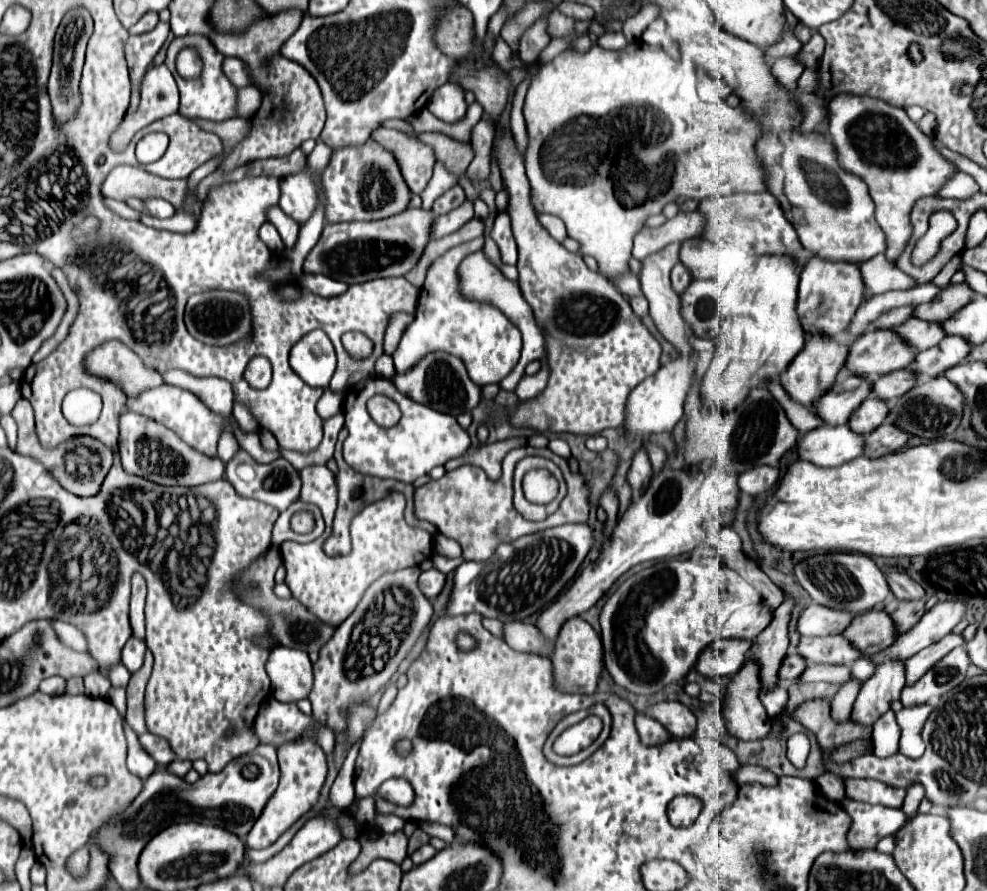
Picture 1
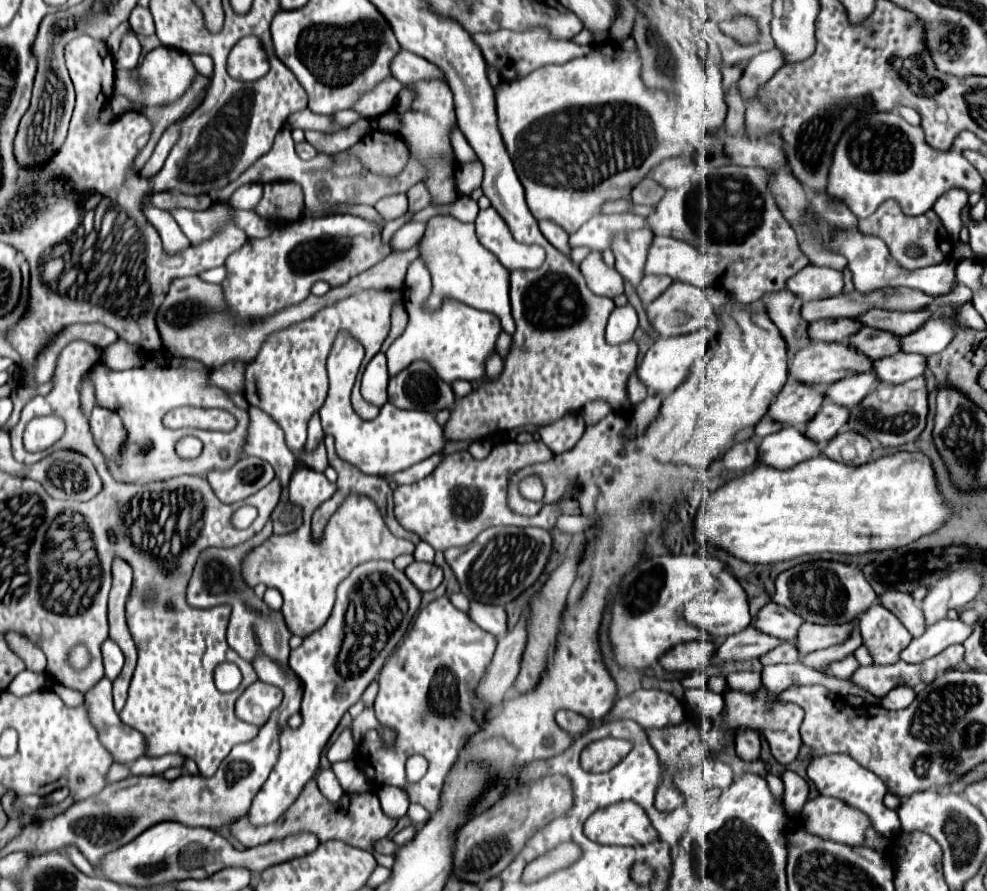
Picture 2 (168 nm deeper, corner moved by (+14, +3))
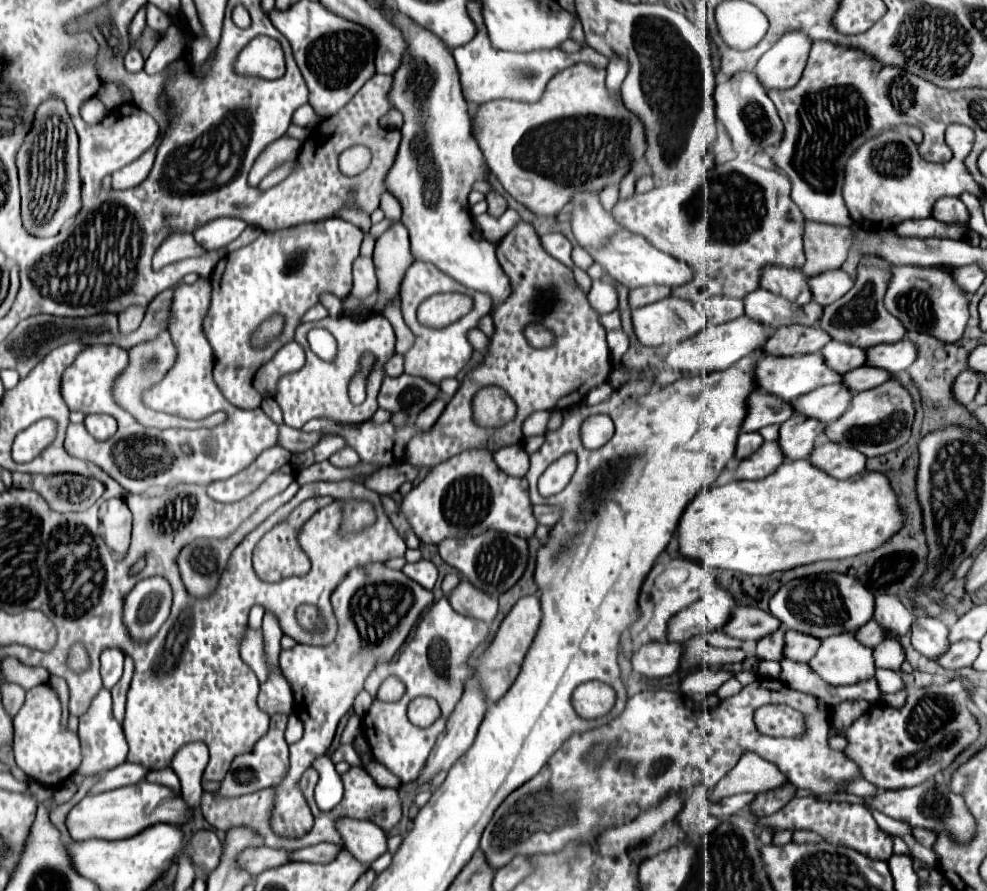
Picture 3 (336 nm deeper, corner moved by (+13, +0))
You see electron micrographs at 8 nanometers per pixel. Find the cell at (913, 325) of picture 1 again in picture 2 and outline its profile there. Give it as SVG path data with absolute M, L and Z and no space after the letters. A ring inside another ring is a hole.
M872 327L860 329L856 335L850 337L850 343L872 359L888 357L900 351L900 337L882 329L872 329Z

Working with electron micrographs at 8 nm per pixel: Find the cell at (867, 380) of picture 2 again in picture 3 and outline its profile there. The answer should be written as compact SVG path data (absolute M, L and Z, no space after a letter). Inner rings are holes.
M829 384L793 400L795 414L815 418L823 424L837 420L849 408L851 392L845 384Z

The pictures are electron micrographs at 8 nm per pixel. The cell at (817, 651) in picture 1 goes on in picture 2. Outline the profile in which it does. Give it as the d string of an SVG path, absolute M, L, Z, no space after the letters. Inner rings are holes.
M744 629L732 637L728 637L716 651L716 657L722 661L742 661L742 659L758 659L764 653L772 651L776 645L782 645L778 637L768 637L768 633L760 633L760 629Z

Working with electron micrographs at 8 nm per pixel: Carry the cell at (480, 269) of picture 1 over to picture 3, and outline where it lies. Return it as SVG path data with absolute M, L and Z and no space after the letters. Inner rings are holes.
M385 2L383 16L389 22L393 22L399 32L403 32L403 38L407 42L405 56L401 60L401 66L393 74L393 88L389 92L389 102L393 104L395 110L403 114L403 128L401 128L403 138L395 162L389 168L389 174L385 176L385 188L399 200L403 208L401 222L409 230L409 240L413 240L415 260L431 262L441 272L449 274L463 286L489 294L493 298L493 306L497 306L505 300L505 296L509 296L511 284L501 264L497 262L495 244L487 242L483 236L475 232L473 218L469 214L467 196L473 190L475 182L487 178L489 168L471 134L471 116L469 116L469 106L461 94L459 68L453 60L451 48L447 48L445 42L437 40L437 36L433 36L429 30L413 24L413 20L407 20L407 16L401 16L401 12L397 12L389 2Z

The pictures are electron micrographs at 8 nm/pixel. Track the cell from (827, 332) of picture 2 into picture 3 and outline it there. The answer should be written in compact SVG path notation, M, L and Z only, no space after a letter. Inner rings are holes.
M781 326L763 344L763 354L773 356L799 356L819 352L827 342L829 334L817 326Z

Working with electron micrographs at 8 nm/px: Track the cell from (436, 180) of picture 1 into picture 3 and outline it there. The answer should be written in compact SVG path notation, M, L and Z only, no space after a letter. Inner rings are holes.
M357 258L353 264L353 290L351 296L365 300L377 290L377 276L371 258Z

